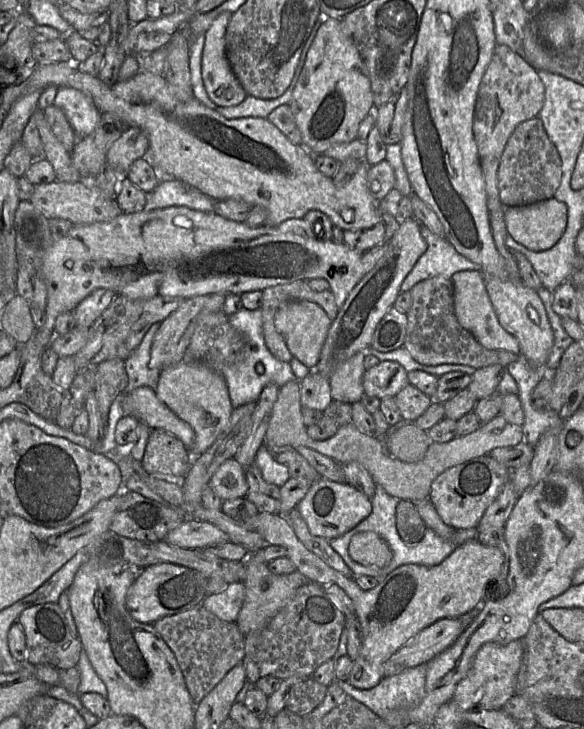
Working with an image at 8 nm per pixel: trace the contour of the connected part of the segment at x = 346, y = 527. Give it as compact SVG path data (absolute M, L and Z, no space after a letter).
M326 478L313 483L297 508L310 533L327 540L349 532L372 512L371 500L360 490L346 482L340 483Z

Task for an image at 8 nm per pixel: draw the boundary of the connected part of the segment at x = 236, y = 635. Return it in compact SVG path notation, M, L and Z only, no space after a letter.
M201 604L152 624L174 653L192 699L198 704L245 655L245 636L235 622L226 622Z

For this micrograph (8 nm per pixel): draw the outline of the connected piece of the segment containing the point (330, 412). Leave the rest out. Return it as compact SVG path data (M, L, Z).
M333 401L324 410L319 422L307 428L307 434L313 440L326 440L349 423L352 423L352 404Z

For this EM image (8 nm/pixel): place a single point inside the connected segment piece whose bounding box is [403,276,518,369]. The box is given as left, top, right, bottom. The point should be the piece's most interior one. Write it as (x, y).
(434, 336)

